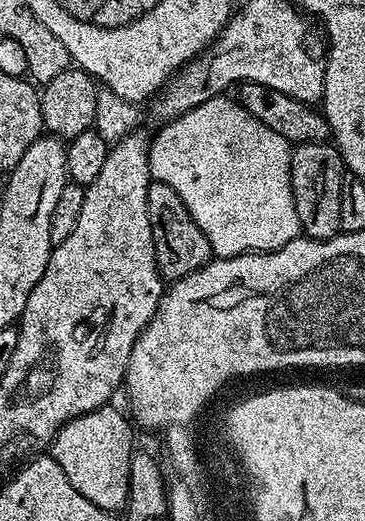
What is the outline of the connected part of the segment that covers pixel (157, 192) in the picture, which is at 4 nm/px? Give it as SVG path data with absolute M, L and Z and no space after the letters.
M160 180L151 183L147 191L147 213L149 226L153 230L153 250L159 275L164 281L177 281L199 268L204 268L213 259L209 238L201 234L201 226L193 222L189 210L185 210L185 202L177 198L177 190L173 190L173 186L165 186L165 182Z

